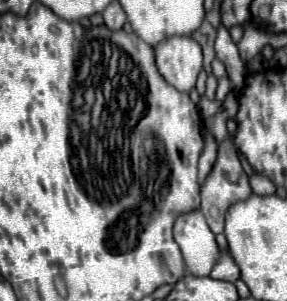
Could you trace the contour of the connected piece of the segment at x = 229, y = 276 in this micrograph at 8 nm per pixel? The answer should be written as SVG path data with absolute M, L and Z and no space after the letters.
M222 253L218 263L214 265L212 273L210 273L212 279L224 279L224 281L230 281L230 283L236 283L240 279L240 269L238 265L234 263L232 255L230 253Z

